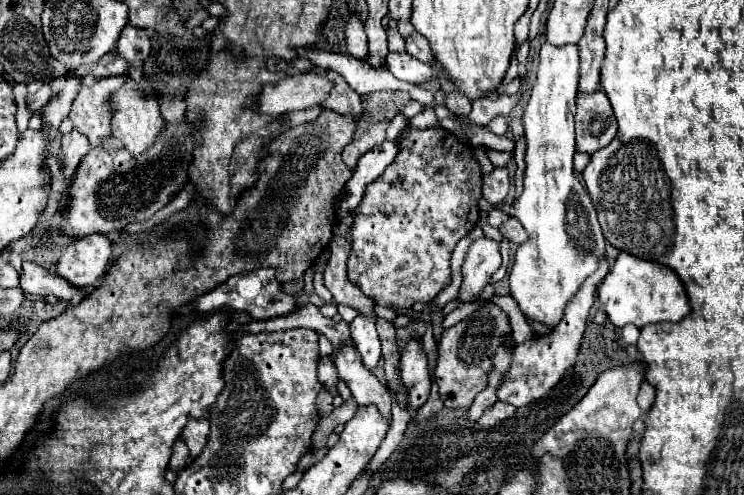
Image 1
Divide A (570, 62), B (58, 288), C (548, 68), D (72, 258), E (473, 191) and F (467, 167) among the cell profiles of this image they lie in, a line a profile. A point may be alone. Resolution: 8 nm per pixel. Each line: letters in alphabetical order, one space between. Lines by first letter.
A C
B
D
E F

